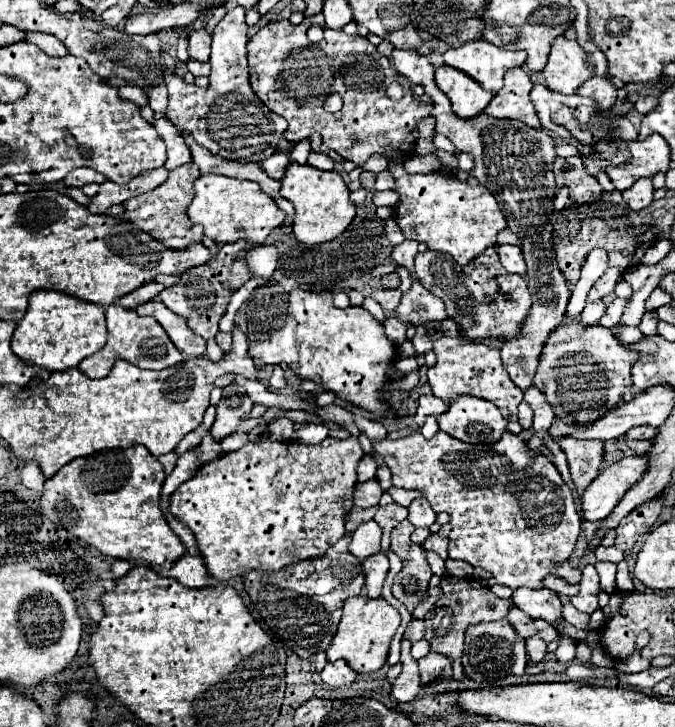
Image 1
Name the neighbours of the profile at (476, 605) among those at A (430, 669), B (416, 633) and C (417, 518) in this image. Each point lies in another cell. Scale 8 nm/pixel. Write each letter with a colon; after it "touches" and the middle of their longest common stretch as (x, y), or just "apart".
A: touches (442, 653)
B: touches (424, 628)
C: apart

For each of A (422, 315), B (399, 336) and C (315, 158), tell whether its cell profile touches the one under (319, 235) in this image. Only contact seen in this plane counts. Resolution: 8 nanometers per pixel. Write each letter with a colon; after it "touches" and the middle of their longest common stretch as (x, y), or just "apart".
A: apart
B: apart
C: touches (319, 167)

